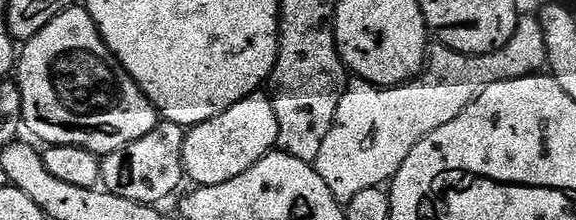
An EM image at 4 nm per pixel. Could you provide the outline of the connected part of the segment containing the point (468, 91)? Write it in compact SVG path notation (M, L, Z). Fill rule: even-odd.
M522 16L515 27L515 35L503 47L487 55L463 55L453 49L437 47L428 54L420 77L404 85L382 87L360 79L348 82L335 123L323 139L315 166L323 182L327 183L335 199L348 203L363 191L388 186L403 167L407 155L431 131L451 123L455 115L475 103L491 83L507 79L523 79L540 74L548 66L547 39L543 35L540 16Z

